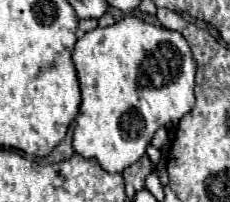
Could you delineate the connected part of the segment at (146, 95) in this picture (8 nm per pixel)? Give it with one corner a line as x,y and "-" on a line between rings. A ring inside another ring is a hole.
127,16
109,28
95,28
77,40
73,50
73,62
81,84
81,108
73,128
73,148
85,158
97,158
97,162
111,174
123,172
137,162
149,146
157,128
177,126
179,118
195,104
193,78
195,60
191,56
187,40
173,30
157,28
135,16

